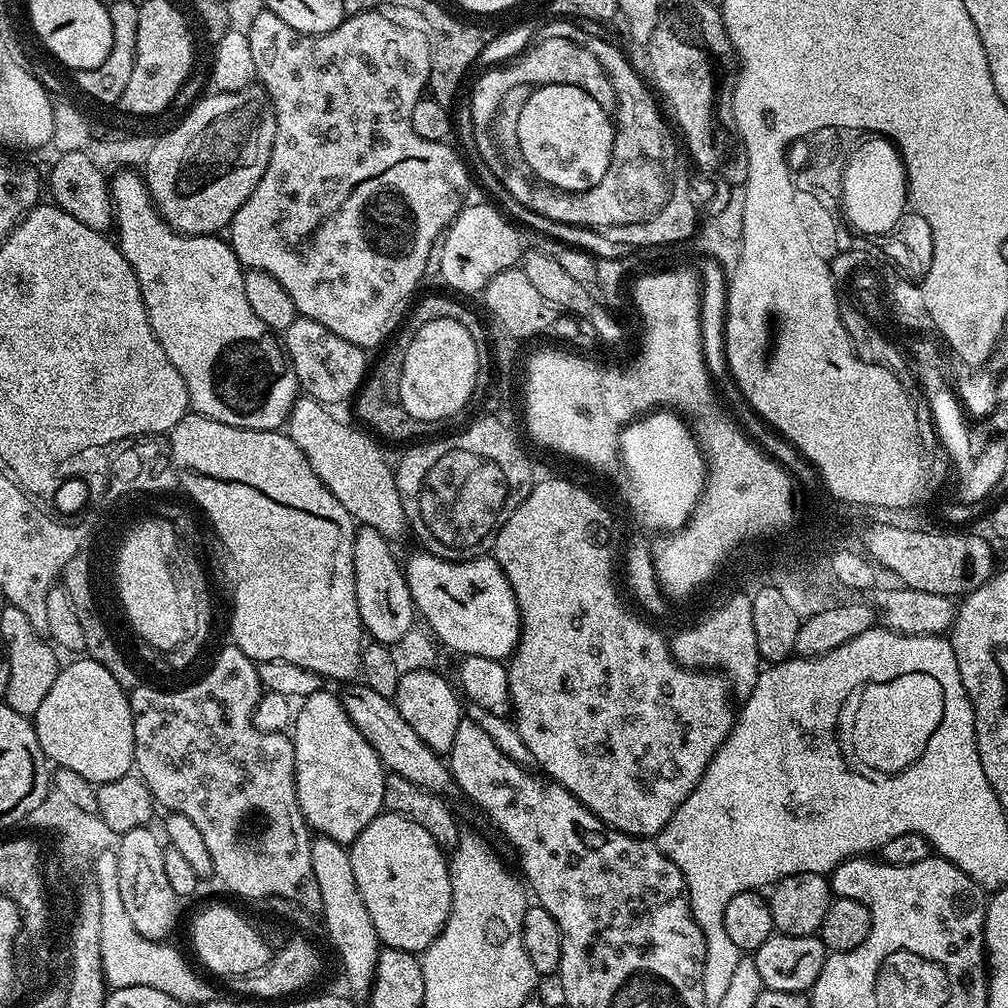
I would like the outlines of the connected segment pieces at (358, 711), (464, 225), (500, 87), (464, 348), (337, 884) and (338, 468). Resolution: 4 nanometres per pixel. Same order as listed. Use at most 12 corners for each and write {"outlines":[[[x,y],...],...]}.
{"outlines":[[[362,682],[341,706],[389,773],[433,794],[452,770],[402,718]],[[491,203],[460,209],[438,248],[456,294],[517,267],[517,225]],[[539,39],[483,71],[468,96],[474,127],[493,125],[514,86],[563,84],[578,45]],[[462,322],[412,333],[406,414],[448,416],[472,398],[480,353]],[[310,846],[328,940],[347,991],[371,993],[382,945],[351,851]],[[301,395],[286,434],[357,525],[406,532],[367,431]]]}

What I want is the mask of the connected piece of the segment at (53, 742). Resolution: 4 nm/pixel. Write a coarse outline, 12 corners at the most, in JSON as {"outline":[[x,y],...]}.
{"outline":[[72,658],[34,717],[56,768],[97,786],[133,771],[129,693]]}

